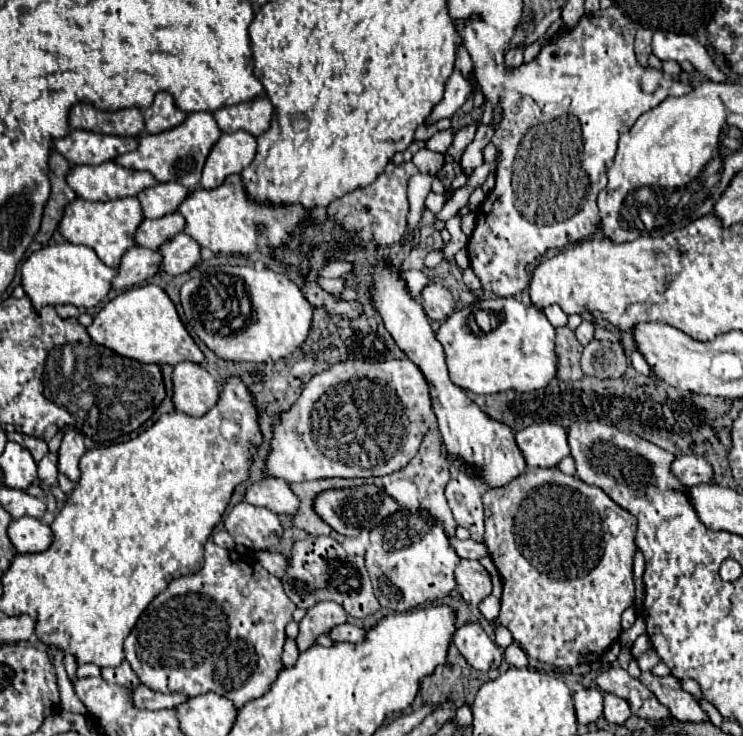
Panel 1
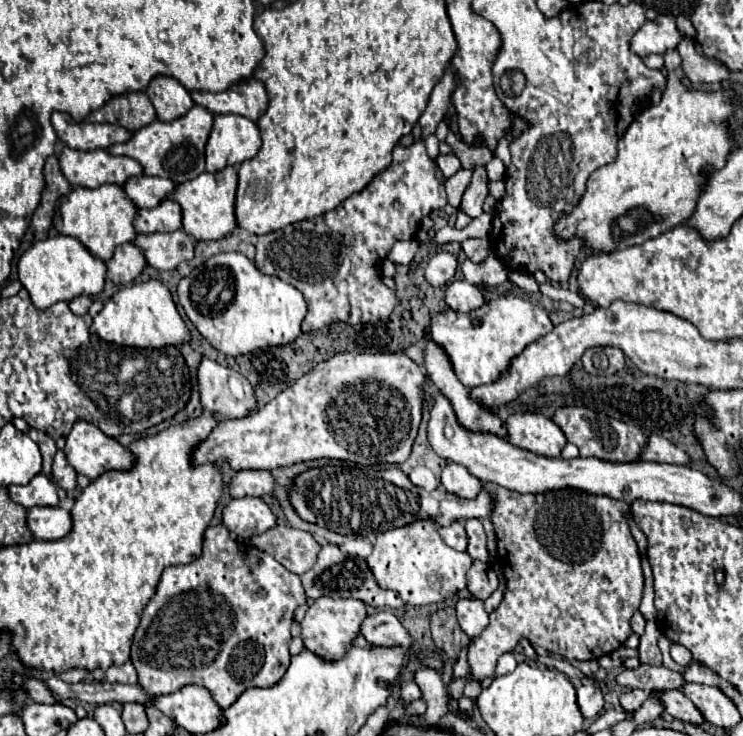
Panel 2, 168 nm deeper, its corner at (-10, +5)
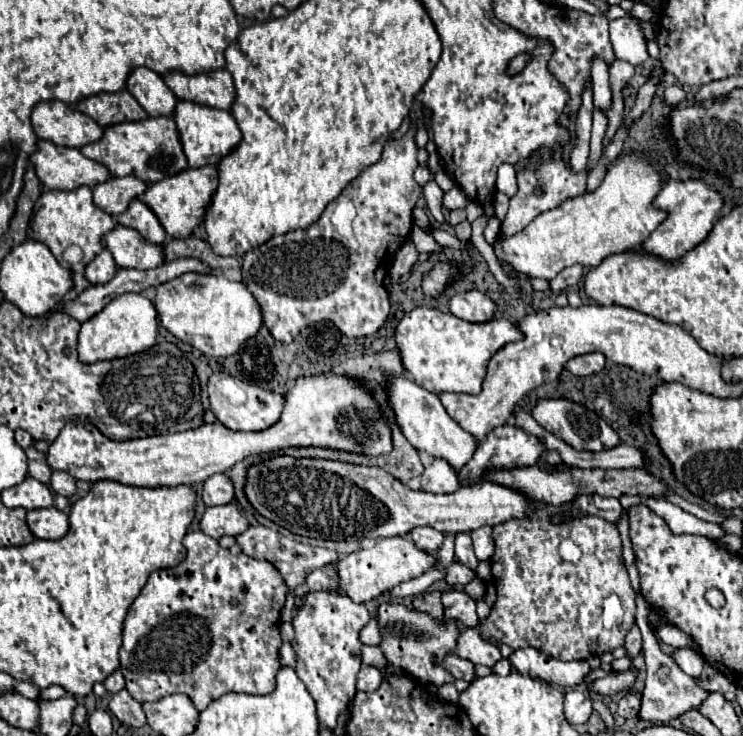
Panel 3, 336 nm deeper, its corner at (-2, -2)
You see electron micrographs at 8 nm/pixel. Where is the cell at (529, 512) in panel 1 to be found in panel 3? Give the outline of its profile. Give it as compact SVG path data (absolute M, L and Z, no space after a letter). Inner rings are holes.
M534 504L534 512L528 518L508 520L494 526L496 552L490 558L490 564L498 598L490 616L482 622L482 638L492 644L504 642L512 650L532 646L558 660L588 660L590 656L600 656L624 646L624 636L634 626L636 594L622 562L622 544L616 526L598 516L578 516L578 520L560 526L550 524L550 516L562 510L562 506L554 508L546 504ZM562 538L572 538L580 546L584 556L578 564L562 562L558 556L558 544Z

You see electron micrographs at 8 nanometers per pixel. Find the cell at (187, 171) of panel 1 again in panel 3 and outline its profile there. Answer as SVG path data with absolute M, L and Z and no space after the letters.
M170 116L148 118L144 122L120 122L108 126L104 128L100 140L82 146L80 152L86 158L106 166L112 176L116 172L116 176L136 176L144 182L158 182L164 176L182 172L188 166L178 138L178 130Z

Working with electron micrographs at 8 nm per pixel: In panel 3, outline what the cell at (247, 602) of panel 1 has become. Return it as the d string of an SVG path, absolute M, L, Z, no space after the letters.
M196 530L196 532L188 532L182 540L184 548L186 548L186 558L174 566L174 568L166 568L166 570L156 570L150 574L146 586L140 590L138 598L132 602L132 606L128 608L126 620L124 620L124 642L120 648L120 670L124 674L126 680L126 690L132 694L134 700L138 702L152 702L152 700L160 700L164 696L170 694L186 694L190 698L190 702L196 706L196 710L204 710L212 700L220 698L222 694L228 692L246 692L246 694L270 694L276 686L276 672L280 670L278 664L278 648L282 644L280 640L280 610L284 606L284 598L288 594L288 588L280 576L280 572L274 568L274 564L270 564L268 560L256 560L250 558L246 554L230 554L230 550L222 548L214 538L206 536L204 532Z

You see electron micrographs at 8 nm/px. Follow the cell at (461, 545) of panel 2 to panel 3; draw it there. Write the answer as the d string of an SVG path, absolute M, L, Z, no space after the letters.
M416 526L408 532L408 538L420 548L420 550L438 550L444 542L444 534L440 534L434 528L428 526Z

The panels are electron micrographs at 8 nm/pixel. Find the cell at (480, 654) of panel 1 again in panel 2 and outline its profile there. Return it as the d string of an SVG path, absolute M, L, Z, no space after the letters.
M460 599L456 605L456 613L462 631L470 639L480 637L482 631L488 627L488 613L480 599Z

